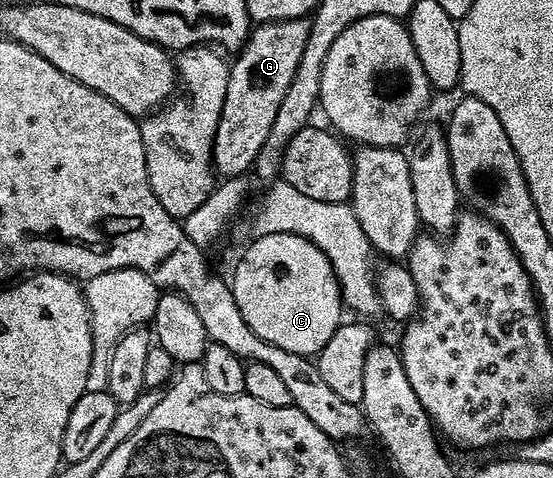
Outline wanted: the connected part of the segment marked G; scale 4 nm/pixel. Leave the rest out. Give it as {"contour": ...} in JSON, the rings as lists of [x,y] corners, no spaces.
{"contour":[[[306,18],[255,23],[251,27],[246,43],[235,55],[239,56],[230,64],[226,97],[214,135],[212,163],[219,177],[245,177],[253,169],[254,159],[268,142],[268,130],[276,122],[276,110],[280,110],[280,102],[292,86],[309,30],[310,20]]]}

